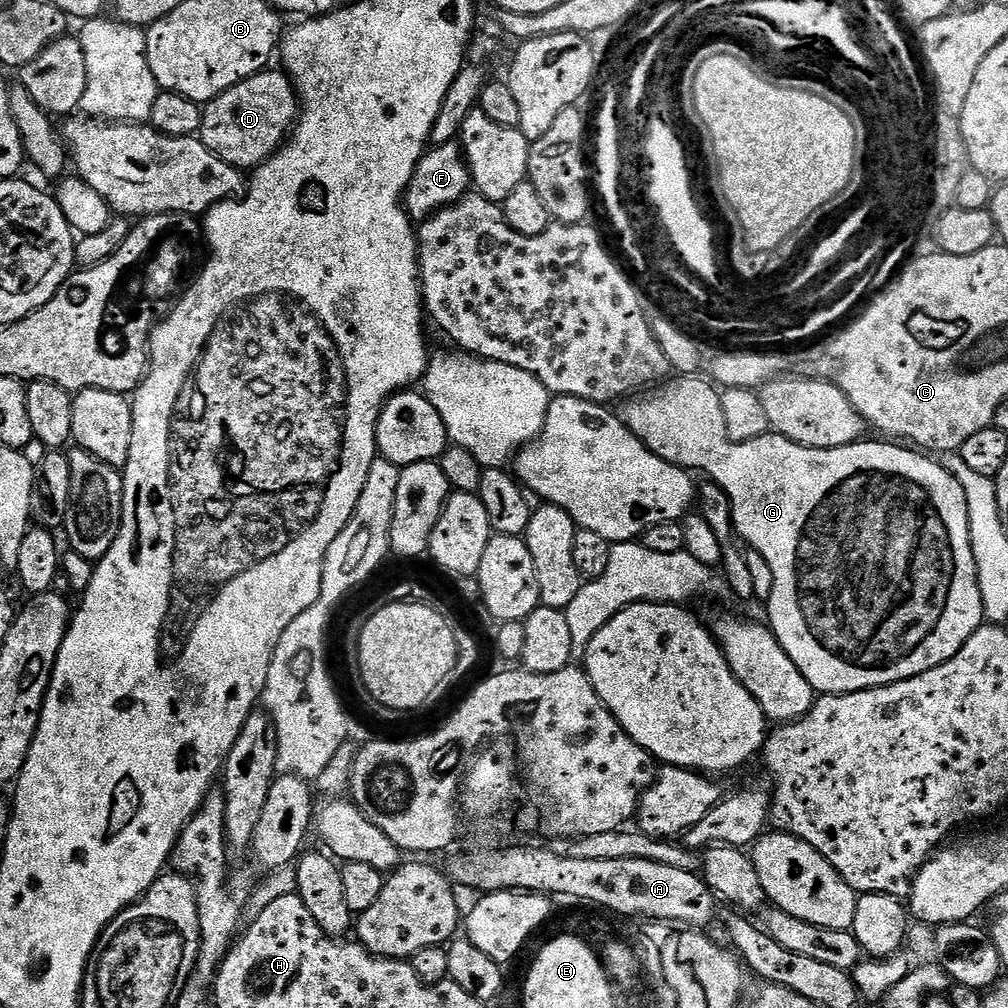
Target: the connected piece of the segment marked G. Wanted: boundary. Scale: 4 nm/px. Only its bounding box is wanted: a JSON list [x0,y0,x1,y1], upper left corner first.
[618,374,985,694]

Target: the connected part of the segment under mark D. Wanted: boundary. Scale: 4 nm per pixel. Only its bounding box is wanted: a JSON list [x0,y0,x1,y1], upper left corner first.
[198,71,298,170]

